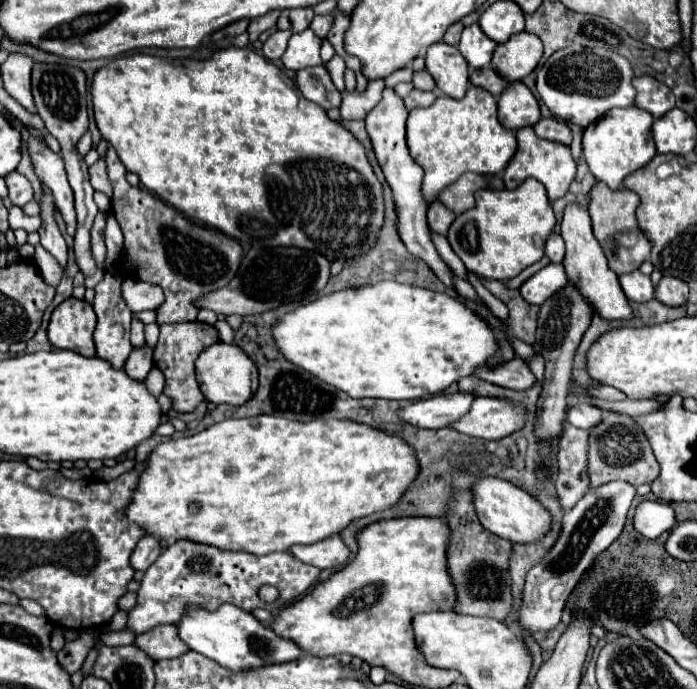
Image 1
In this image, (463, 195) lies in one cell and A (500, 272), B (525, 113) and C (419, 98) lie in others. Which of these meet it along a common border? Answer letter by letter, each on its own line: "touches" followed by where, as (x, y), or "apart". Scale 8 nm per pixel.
A: touches (474, 200)
B: apart
C: apart

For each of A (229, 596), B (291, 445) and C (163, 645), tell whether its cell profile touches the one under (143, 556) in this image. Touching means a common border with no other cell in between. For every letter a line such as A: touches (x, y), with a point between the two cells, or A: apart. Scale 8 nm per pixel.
A: touches (155, 560)
B: touches (152, 535)
C: apart

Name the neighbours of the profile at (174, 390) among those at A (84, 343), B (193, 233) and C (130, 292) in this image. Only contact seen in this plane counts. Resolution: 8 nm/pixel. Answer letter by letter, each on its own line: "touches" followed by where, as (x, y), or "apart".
A: apart
B: touches (177, 323)
C: apart

